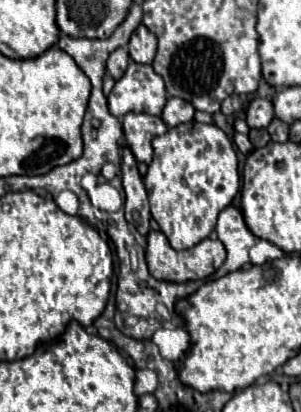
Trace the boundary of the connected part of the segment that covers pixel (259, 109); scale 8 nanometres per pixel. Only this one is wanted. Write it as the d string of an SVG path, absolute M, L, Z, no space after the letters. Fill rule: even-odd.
M255 97L245 111L245 121L251 129L267 127L273 117L275 117L275 113L273 113L273 107L271 107L271 101L261 99L261 97Z

